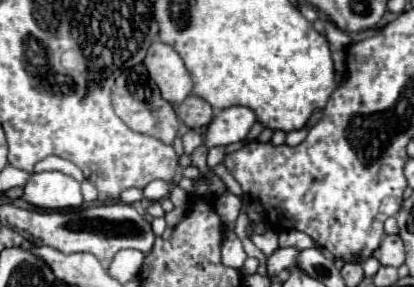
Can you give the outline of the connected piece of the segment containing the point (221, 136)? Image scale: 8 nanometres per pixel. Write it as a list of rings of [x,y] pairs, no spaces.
[[[228,107],[216,113],[212,123],[206,129],[206,147],[238,143],[246,137],[250,127],[256,123],[254,111],[248,107]]]

